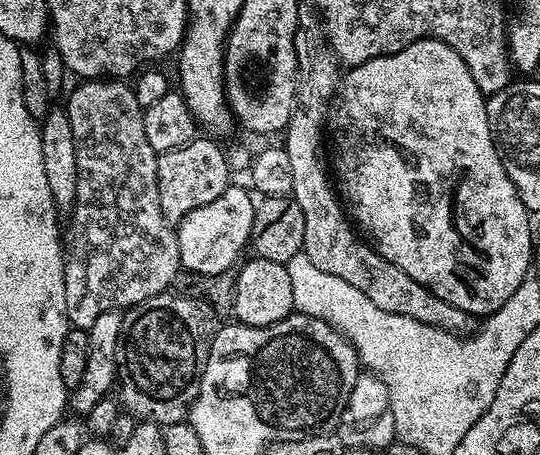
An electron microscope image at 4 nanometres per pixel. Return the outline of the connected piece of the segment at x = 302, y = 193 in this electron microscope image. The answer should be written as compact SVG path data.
M303 34L303 50L311 50L311 54L315 54L315 66L311 66L311 78L307 78L307 86L303 86L303 98L295 98L295 111L291 113L285 131L289 164L293 167L291 194L300 205L305 218L302 253L307 254L309 260L313 260L313 264L317 264L317 268L324 272L330 272L332 276L343 274L341 280L365 292L365 296L369 296L369 300L373 300L373 304L377 304L377 308L385 312L409 316L413 320L421 320L421 324L436 326L451 334L474 335L477 329L476 315L449 304L449 300L441 300L441 296L417 284L417 280L413 280L409 272L401 272L397 264L389 264L385 256L381 256L378 250L360 237L356 227L349 221L337 197L336 187L329 177L324 151L323 154L319 151L325 146L325 123L329 118L329 107L337 98L341 63L331 53L325 34Z

